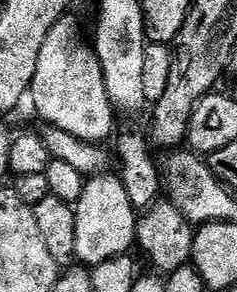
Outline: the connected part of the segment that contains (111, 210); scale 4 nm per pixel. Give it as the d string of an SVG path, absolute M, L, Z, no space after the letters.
M105 172L89 177L84 183L82 196L74 203L74 209L78 224L77 263L91 268L106 260L123 258L131 251L128 249L136 246L138 211L130 204L130 196L126 196L126 188L115 173Z

